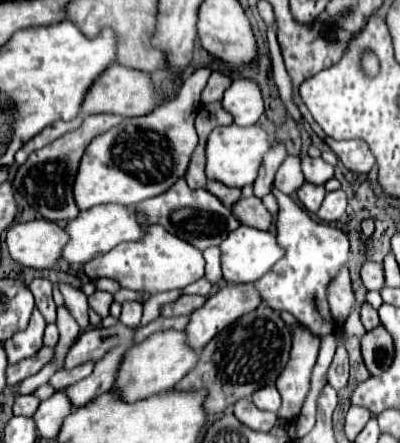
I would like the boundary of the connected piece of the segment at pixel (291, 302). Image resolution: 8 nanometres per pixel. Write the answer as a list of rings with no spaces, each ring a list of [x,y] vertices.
[[[275,188],[273,194],[279,204],[277,242],[285,248],[285,256],[261,280],[257,280],[255,286],[269,308],[273,308],[275,312],[291,312],[319,338],[329,336],[329,332],[335,332],[337,322],[329,312],[327,286],[337,276],[337,272],[347,266],[349,240],[339,228],[311,220],[311,216],[301,210],[291,196],[281,194]]]

